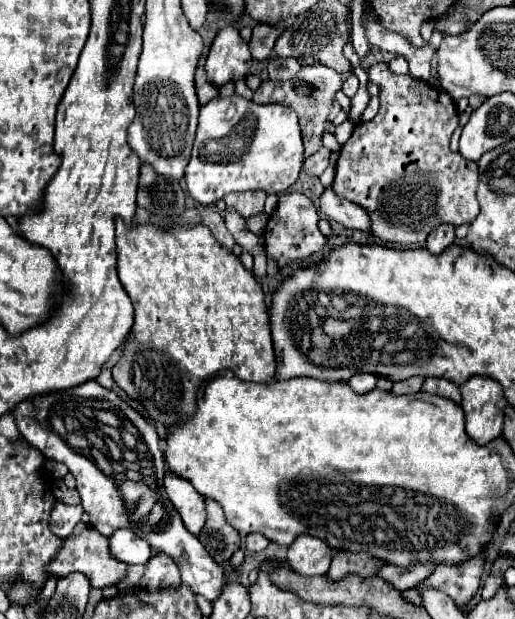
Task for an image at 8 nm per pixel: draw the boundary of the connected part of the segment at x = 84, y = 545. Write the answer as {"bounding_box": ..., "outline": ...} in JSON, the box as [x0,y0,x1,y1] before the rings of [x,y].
{"bounding_box":[49,527,127,589],"outline":[[[87,527],[77,537],[75,535],[69,535],[65,539],[65,543],[63,543],[63,549],[59,551],[59,555],[55,555],[55,559],[49,565],[49,573],[57,575],[57,577],[65,577],[65,575],[75,573],[75,571],[87,575],[93,587],[103,589],[103,587],[109,587],[109,585],[119,585],[119,581],[127,575],[127,565],[121,563],[121,561],[117,561],[117,559],[113,559],[109,555],[107,537],[103,537],[99,531]]]}

